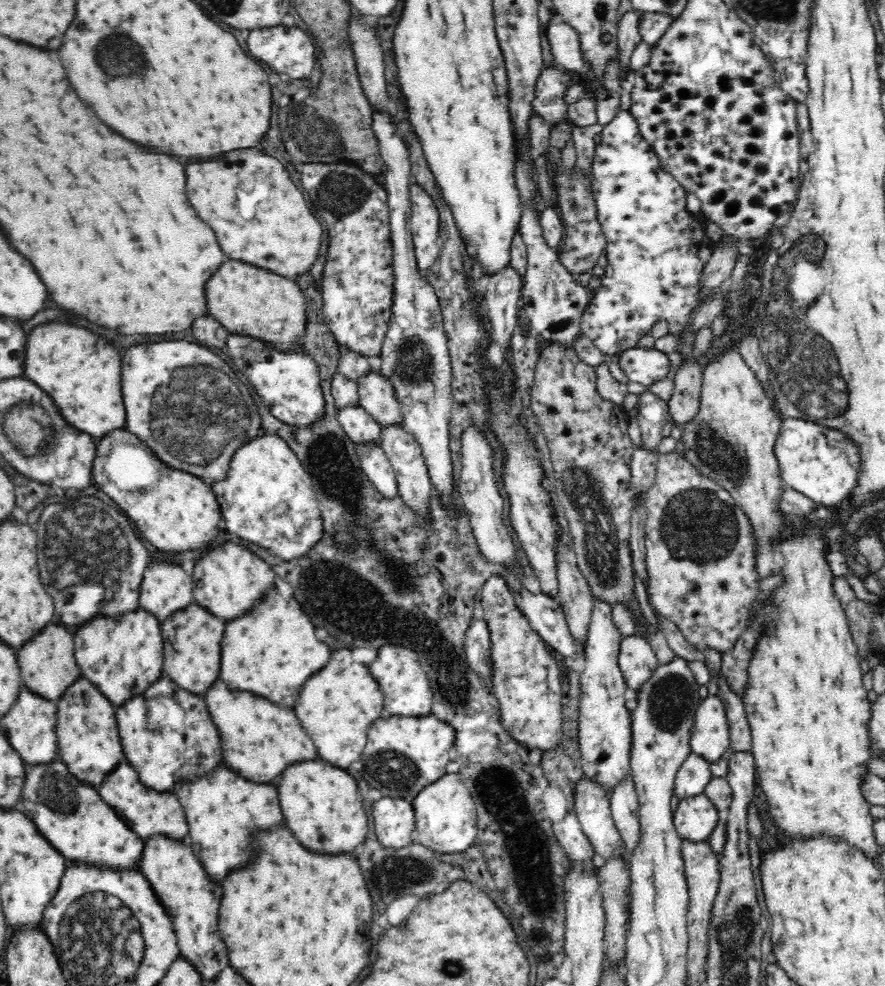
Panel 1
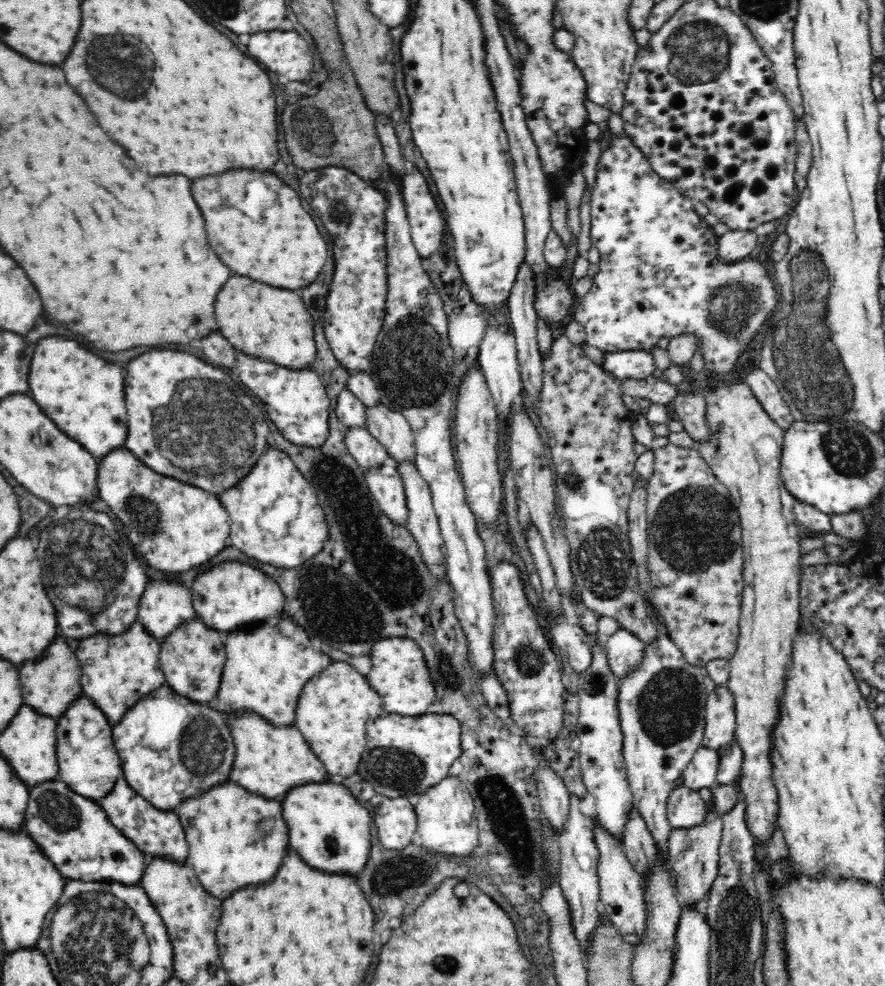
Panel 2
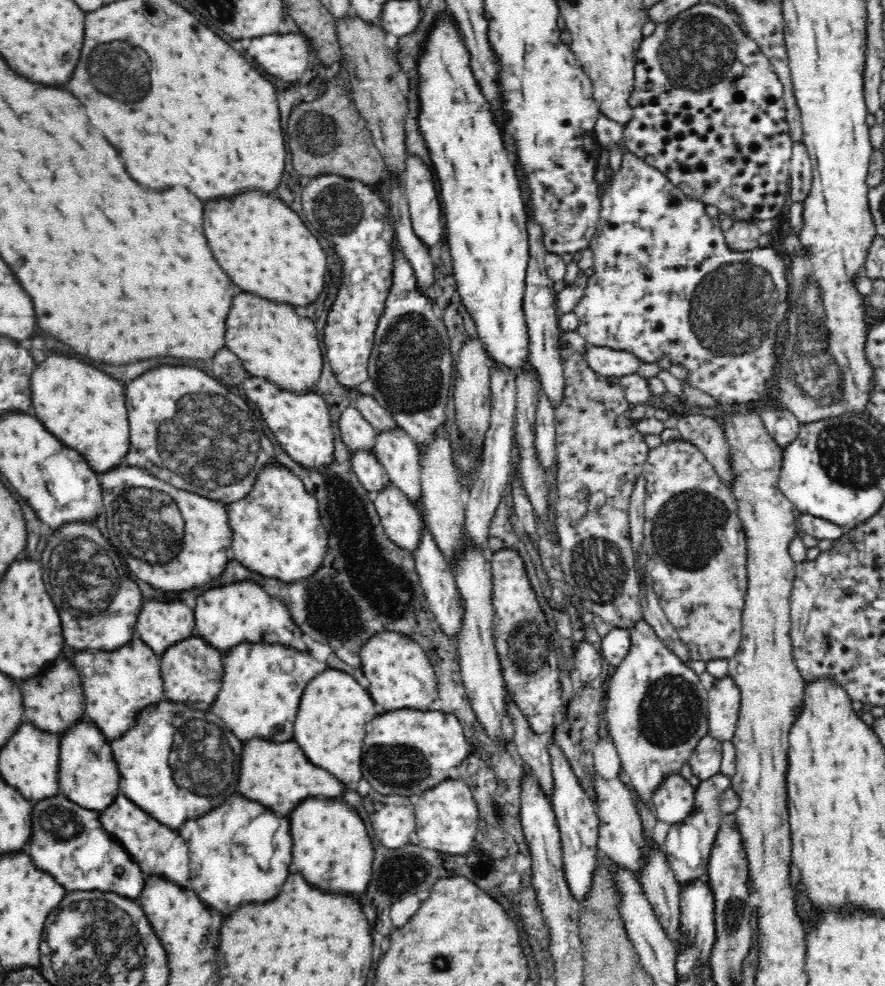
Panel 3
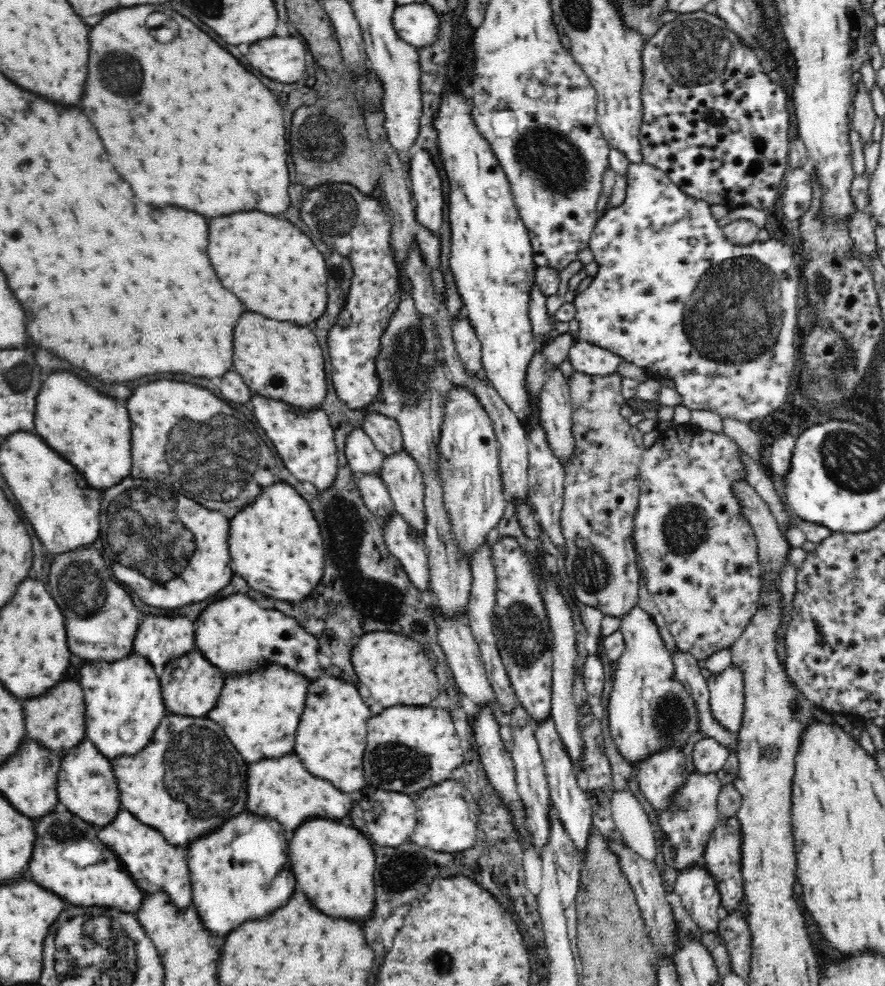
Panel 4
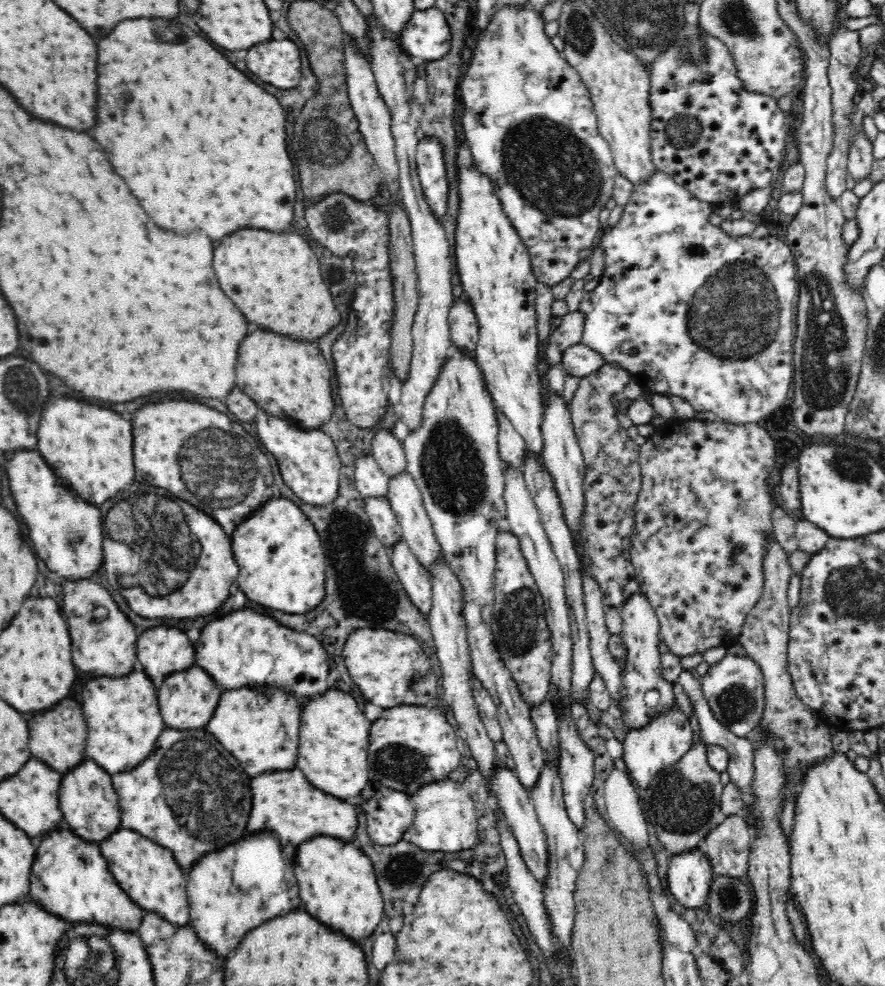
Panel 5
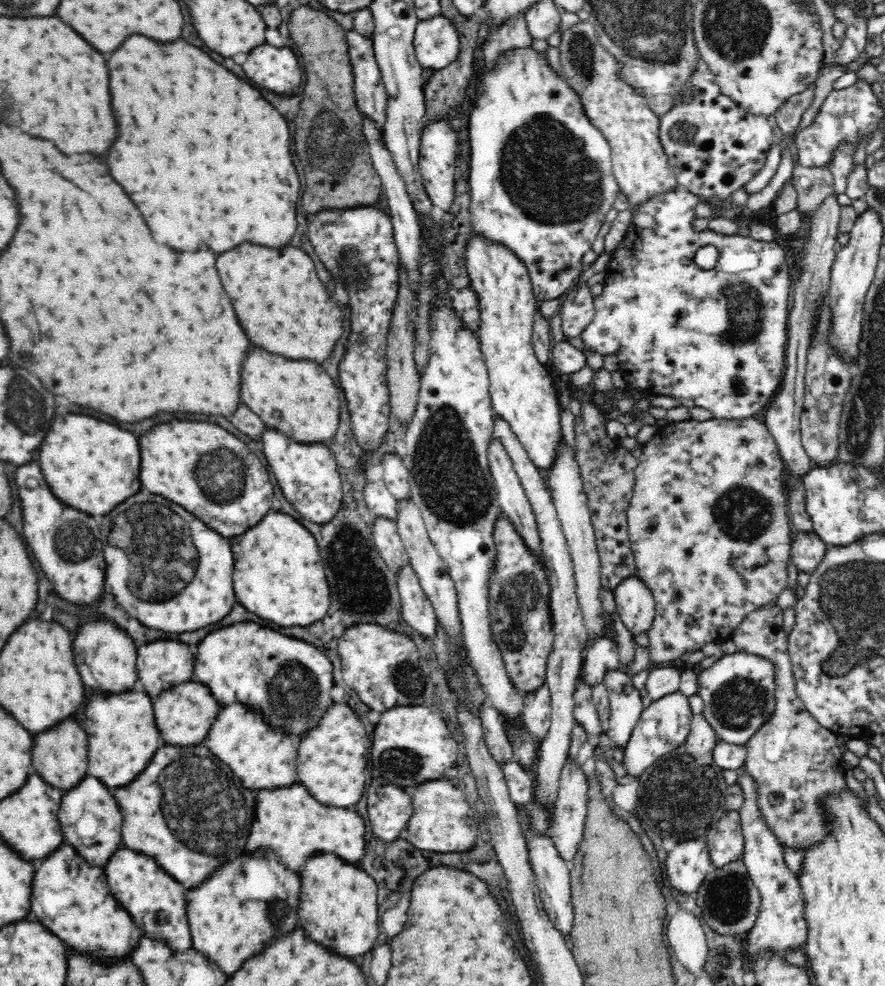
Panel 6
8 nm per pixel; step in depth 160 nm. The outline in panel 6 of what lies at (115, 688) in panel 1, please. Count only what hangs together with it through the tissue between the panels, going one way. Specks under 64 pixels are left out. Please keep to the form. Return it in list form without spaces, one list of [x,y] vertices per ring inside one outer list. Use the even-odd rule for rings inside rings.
[[[139,687],[132,689],[128,694],[92,694],[86,704],[84,728],[88,734],[88,762],[90,762],[87,774],[102,782],[110,792],[130,784],[146,768],[154,752],[165,745],[158,727],[154,724],[152,706],[150,695],[144,693]]]

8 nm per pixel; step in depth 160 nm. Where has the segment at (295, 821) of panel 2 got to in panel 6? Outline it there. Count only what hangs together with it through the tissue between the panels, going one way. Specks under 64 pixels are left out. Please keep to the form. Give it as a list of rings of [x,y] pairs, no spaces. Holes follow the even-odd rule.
[[[330,853],[310,858],[302,870],[302,892],[298,904],[300,926],[308,938],[332,952],[356,958],[368,954],[378,938],[378,888],[376,882],[358,866],[352,866]]]

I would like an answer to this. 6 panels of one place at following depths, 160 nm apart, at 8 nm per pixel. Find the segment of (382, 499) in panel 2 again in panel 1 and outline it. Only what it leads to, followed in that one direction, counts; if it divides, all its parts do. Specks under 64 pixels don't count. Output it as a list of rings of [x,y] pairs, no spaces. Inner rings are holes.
[[[358,445],[356,450],[362,470],[368,474],[368,479],[376,490],[384,499],[398,498],[397,479],[381,445]]]

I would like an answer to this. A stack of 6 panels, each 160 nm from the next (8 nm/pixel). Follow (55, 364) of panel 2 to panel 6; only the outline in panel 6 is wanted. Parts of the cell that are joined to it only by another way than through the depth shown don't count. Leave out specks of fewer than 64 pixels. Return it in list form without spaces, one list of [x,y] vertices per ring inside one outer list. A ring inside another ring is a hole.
[[[58,414],[38,456],[37,463],[52,495],[64,505],[97,519],[143,489],[140,488],[138,438],[132,432],[90,416]]]

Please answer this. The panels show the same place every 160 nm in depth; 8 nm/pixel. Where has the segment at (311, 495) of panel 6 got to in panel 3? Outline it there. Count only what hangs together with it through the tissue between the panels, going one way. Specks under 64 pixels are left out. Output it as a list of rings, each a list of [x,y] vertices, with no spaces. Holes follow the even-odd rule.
[[[246,377],[242,383],[250,404],[256,405],[267,427],[292,461],[311,472],[324,472],[324,468],[334,460],[335,431],[328,404],[315,390],[302,396],[278,389],[266,379]]]

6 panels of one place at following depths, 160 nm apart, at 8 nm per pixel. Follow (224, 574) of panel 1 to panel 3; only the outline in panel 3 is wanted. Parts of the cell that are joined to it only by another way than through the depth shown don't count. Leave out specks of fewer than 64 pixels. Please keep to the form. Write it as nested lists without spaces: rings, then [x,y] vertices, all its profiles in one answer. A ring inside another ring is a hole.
[[[253,581],[227,584],[206,590],[197,598],[195,607],[195,635],[220,652],[232,650],[240,643],[284,645],[308,653],[302,629],[292,620],[288,609]]]

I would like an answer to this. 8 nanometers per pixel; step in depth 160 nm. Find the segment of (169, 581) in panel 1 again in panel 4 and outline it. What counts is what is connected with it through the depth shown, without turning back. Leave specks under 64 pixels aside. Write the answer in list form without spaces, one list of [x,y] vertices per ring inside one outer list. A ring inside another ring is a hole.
[[[146,616],[136,631],[133,652],[146,659],[154,667],[156,675],[160,676],[168,662],[196,650],[195,630],[195,623],[184,616]]]

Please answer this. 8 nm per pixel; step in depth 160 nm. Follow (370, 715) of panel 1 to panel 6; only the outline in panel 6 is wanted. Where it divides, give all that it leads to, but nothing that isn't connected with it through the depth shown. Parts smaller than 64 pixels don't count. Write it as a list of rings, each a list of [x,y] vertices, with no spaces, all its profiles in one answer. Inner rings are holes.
[[[334,704],[326,716],[320,720],[318,728],[304,734],[296,770],[298,780],[306,786],[306,790],[314,799],[326,806],[352,808],[362,798],[366,788],[366,730],[352,708],[346,704]]]

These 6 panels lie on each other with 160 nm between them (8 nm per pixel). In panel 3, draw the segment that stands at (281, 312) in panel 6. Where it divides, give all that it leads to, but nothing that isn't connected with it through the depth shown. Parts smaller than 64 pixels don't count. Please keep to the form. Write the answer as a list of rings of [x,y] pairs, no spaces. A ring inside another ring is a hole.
[[[246,192],[230,200],[206,202],[204,210],[204,231],[208,246],[220,268],[236,286],[240,286],[240,290],[274,303],[292,306],[310,306],[320,296],[326,276],[326,254],[302,220],[288,206],[284,206],[276,194]]]

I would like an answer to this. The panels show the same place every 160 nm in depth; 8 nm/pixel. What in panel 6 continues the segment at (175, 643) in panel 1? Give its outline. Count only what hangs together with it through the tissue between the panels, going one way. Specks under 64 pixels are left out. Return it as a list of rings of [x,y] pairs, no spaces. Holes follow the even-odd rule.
[[[196,680],[165,690],[159,697],[152,698],[152,702],[160,737],[166,745],[172,746],[194,746],[203,742],[220,712],[218,701],[210,693],[210,689]]]

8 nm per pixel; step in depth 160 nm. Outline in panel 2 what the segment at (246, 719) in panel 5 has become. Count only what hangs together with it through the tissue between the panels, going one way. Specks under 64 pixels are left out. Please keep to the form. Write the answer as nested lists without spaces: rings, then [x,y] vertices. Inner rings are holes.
[[[288,616],[229,632],[224,636],[224,643],[227,657],[220,692],[210,706],[224,714],[256,712],[274,726],[290,726],[294,722],[304,684],[330,666],[330,658],[314,652],[306,632]]]

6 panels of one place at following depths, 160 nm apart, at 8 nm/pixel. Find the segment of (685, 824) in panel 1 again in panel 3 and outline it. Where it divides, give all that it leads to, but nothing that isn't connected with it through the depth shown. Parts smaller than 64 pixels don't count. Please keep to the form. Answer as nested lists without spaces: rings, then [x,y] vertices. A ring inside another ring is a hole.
[[[680,771],[664,776],[650,800],[656,818],[671,826],[683,822],[692,813],[694,788]]]

